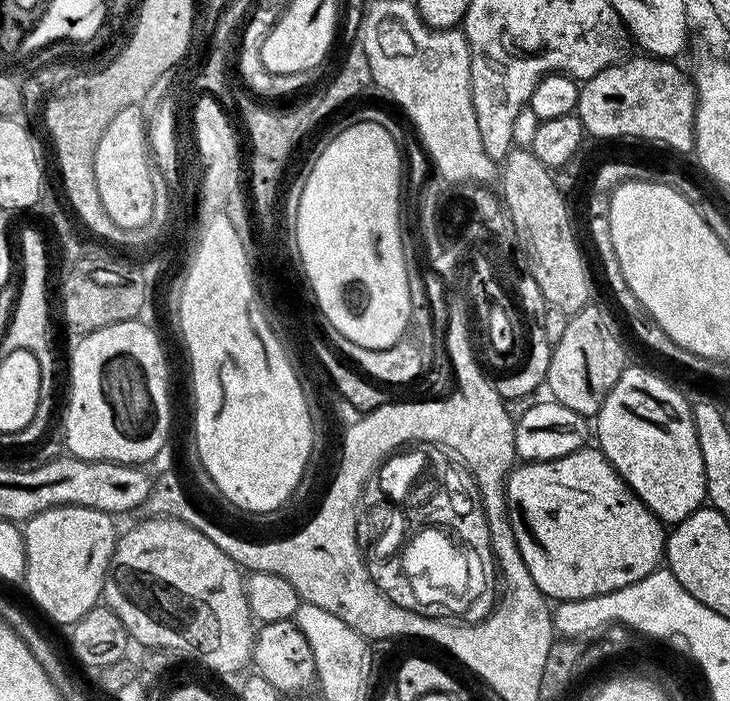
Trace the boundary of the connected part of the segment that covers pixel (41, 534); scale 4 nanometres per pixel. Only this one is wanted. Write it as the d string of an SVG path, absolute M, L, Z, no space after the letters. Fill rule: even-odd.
M63 504L34 514L22 528L24 578L32 600L52 620L71 626L101 603L104 579L112 564L118 531L111 515L77 504Z

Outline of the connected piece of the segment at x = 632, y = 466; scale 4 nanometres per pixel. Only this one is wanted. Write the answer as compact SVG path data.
M625 367L614 390L610 390L606 402L602 402L594 417L594 440L614 470L632 487L634 494L638 494L640 501L665 525L675 526L705 503L708 495L706 470L698 446L698 434L694 430L692 409L689 401L684 401L683 394L662 377L644 368Z

